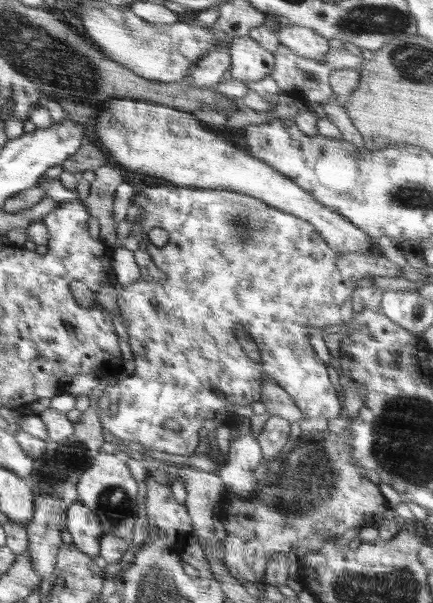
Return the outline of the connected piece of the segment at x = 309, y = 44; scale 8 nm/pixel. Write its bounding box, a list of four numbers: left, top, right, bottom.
[276,22,329,61]

